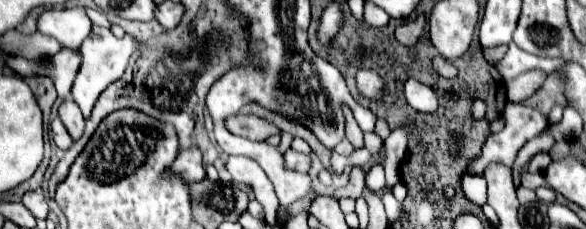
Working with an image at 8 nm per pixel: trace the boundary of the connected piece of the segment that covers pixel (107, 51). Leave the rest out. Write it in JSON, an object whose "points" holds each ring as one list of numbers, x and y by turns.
{"points":[[92,25,92,31,88,35,88,39,82,43,80,47,80,53,82,53,82,65,80,65,80,71,76,75,76,81,74,81,74,95,72,99,78,103,80,111,84,117,88,117,88,113,92,111,92,105,96,103,96,97,116,79,122,77,126,65,128,65,128,59,130,55,140,47,140,43,132,37,132,35,124,35,122,39,116,39,110,29,106,27,98,27,98,25]]}

